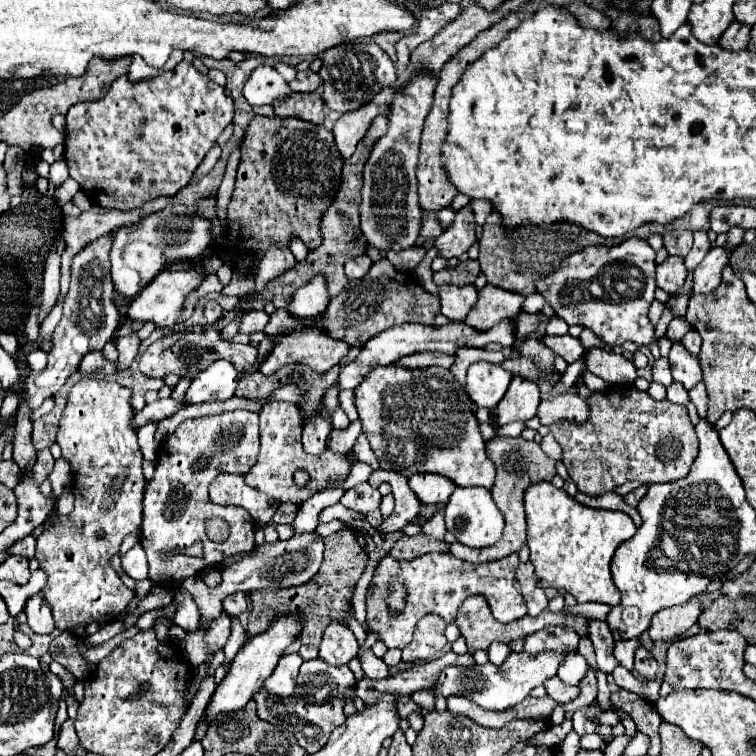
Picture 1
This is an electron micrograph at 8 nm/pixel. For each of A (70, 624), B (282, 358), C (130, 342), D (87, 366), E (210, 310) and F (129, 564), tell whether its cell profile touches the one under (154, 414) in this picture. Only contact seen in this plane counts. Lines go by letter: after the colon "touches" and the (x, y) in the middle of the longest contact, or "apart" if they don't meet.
A: touches (133, 421)
B: apart
C: apart
D: apart
E: apart
F: apart

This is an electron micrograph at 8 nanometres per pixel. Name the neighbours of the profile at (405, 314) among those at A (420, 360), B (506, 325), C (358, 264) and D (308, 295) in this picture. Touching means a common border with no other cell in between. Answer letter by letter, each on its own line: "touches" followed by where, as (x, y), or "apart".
A: apart
B: touches (397, 325)
C: touches (364, 275)
D: touches (324, 311)

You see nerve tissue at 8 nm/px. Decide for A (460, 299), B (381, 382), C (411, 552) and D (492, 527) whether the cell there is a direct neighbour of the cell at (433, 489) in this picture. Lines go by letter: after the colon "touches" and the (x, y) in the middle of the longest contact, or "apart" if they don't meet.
A: apart
B: touches (433, 473)
C: apart
D: touches (448, 497)

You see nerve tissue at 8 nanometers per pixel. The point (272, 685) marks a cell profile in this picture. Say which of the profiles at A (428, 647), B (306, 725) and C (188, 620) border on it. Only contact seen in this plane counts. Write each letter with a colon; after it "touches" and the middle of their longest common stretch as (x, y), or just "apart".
A: apart
B: touches (292, 691)
C: apart

